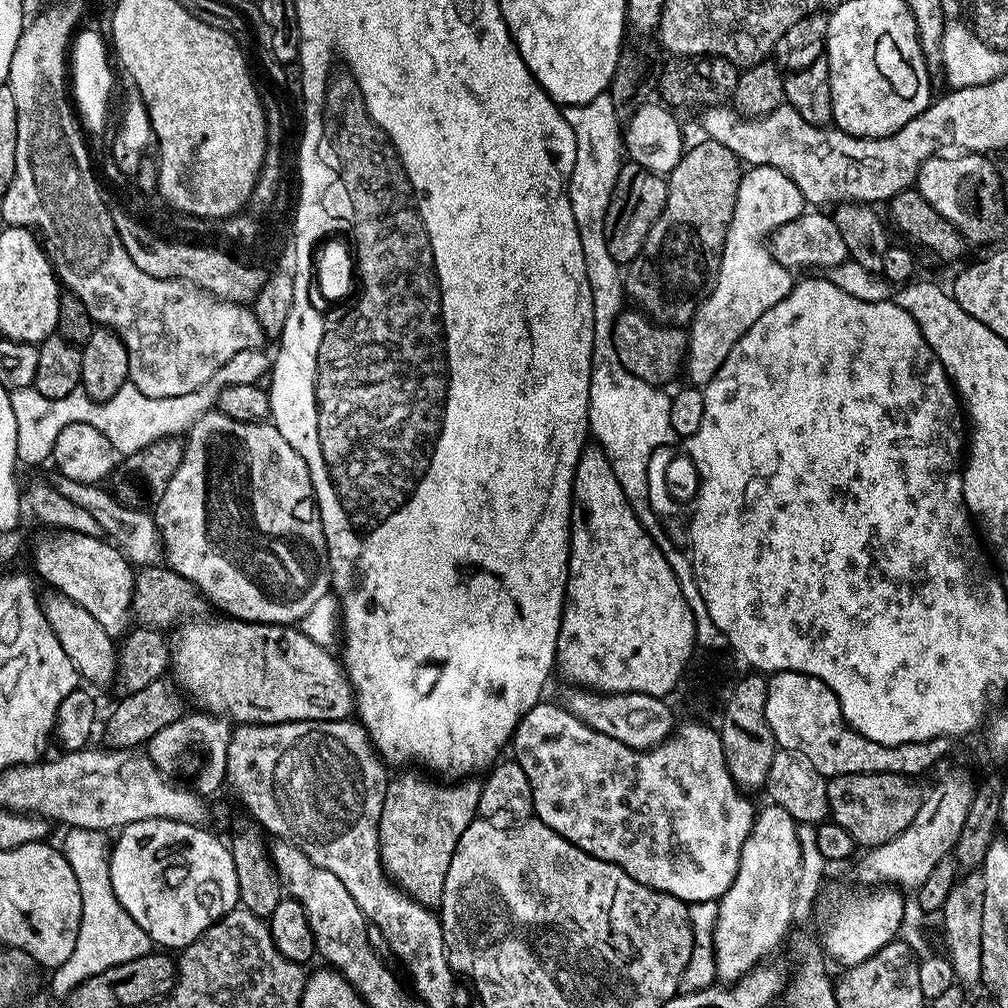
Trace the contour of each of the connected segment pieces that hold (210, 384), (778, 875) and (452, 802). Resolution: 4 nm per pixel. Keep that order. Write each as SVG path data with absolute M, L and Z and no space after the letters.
M247 348L242 350L242 354L234 354L234 358L230 358L230 362L226 362L221 366L205 384L198 386L198 390L190 390L190 394L178 394L174 398L150 398L146 394L142 394L142 390L138 390L130 382L124 384L122 390L118 390L118 394L114 394L114 398L99 402L91 400L83 390L66 394L66 398L54 398L51 400L46 398L46 394L38 394L38 390L34 386L23 388L11 393L12 405L14 406L14 422L18 422L18 454L16 459L21 465L40 464L43 460L45 462L51 461L54 442L58 442L58 434L62 434L63 428L70 426L74 422L86 422L87 424L92 424L94 430L102 430L102 434L106 434L106 438L111 442L113 452L125 458L136 451L142 450L144 447L150 446L151 443L158 442L160 439L179 437L181 434L187 433L193 422L202 413L213 411L217 407L222 389L230 386L260 384L263 381L263 376L265 379L269 370L269 353L267 356L264 350L260 348Z
M767 803L757 811L751 835L742 848L738 874L723 898L718 902L719 914L713 936L716 977L724 984L736 983L758 966L774 951L793 925L793 906L796 886L800 880L801 848L797 836L797 823L782 807Z
M416 770L397 772L400 773L397 776L395 773L388 781L388 789L382 798L382 814L378 818L380 861L388 879L400 891L405 892L411 900L417 900L423 908L436 910L442 902L446 873L450 870L450 858L454 858L458 838L462 838L462 834L466 834L466 826L470 826L473 820L477 819L480 810L481 781L476 778L460 778L455 782L441 782Z

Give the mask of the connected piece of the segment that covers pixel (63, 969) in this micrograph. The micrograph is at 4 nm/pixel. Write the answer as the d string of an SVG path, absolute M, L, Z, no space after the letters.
M84 828L75 829L71 835L76 848L65 847L63 853L66 862L70 862L70 870L74 870L74 878L78 878L82 918L78 926L78 942L74 942L74 954L70 954L70 958L66 958L66 962L51 973L51 995L60 998L67 998L79 984L86 982L86 978L94 978L94 974L122 966L122 962L134 962L154 948L151 938L122 910L114 894L114 886L110 886L109 837L102 832L88 832Z

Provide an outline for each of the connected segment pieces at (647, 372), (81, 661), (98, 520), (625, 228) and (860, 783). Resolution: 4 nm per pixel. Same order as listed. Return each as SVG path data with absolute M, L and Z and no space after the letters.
M625 310L616 320L612 337L614 350L618 350L618 362L622 362L622 366L634 374L634 378L642 378L642 382L668 386L679 372L681 375L685 367L688 333L684 328L670 328L649 320L639 310Z
M48 590L45 596L43 593L40 608L50 630L54 630L62 650L66 650L66 658L70 658L75 666L77 677L81 681L89 680L92 684L111 685L116 679L118 651L118 644L113 636L106 634L106 630L102 630L102 626L86 610L82 610L82 606L55 590Z
M59 475L55 481L57 491L75 506L80 506L94 518L97 529L111 543L120 549L128 563L133 566L156 566L162 560L162 545L160 543L160 528L156 525L155 515L148 510L138 510L126 507L113 499L107 487L95 484L79 484L70 478Z
M631 162L621 163L618 182L614 182L614 194L610 194L610 206L606 210L606 246L616 264L626 266L640 253L650 226L658 222L658 214L666 206L667 193L668 182L661 173Z
M859 772L858 774L842 774L828 780L828 811L831 823L842 826L850 838L856 840L857 845L871 850L890 842L910 822L914 822L914 814L918 814L922 792L916 789L917 781L907 776L899 776L893 772Z

